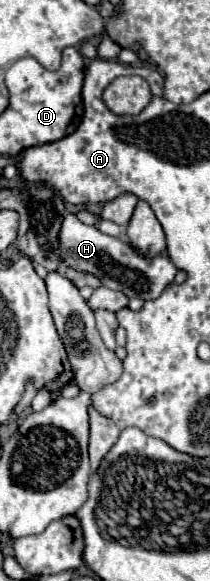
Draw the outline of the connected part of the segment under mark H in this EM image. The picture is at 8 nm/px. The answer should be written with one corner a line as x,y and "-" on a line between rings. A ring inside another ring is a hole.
67,214
61,222
59,230
59,256
61,264
73,268
83,274
93,274
101,280
103,286
111,290
123,292
127,298
141,298
141,300
155,300
163,294
163,290
173,282
177,268
169,260
167,254
155,258
139,256
127,242
107,236
99,232
95,226
85,226
75,218
75,214

